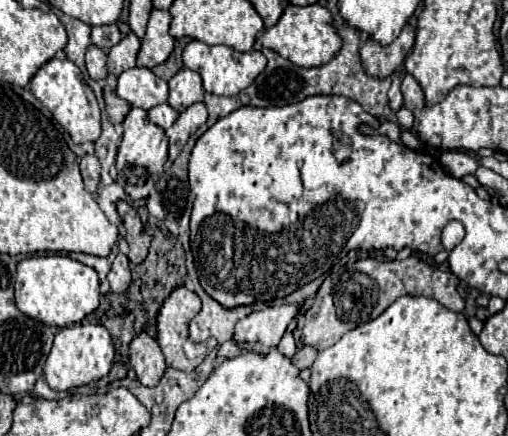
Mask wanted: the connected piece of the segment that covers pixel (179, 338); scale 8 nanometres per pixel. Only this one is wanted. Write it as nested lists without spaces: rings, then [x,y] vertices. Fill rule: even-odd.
[[[185,285],[173,289],[169,297],[163,301],[159,313],[157,313],[157,343],[167,359],[167,365],[191,371],[203,361],[203,353],[195,355],[195,343],[193,343],[193,357],[189,357],[187,349],[191,347],[187,337],[187,321],[199,313],[201,301],[199,297],[189,291]]]

